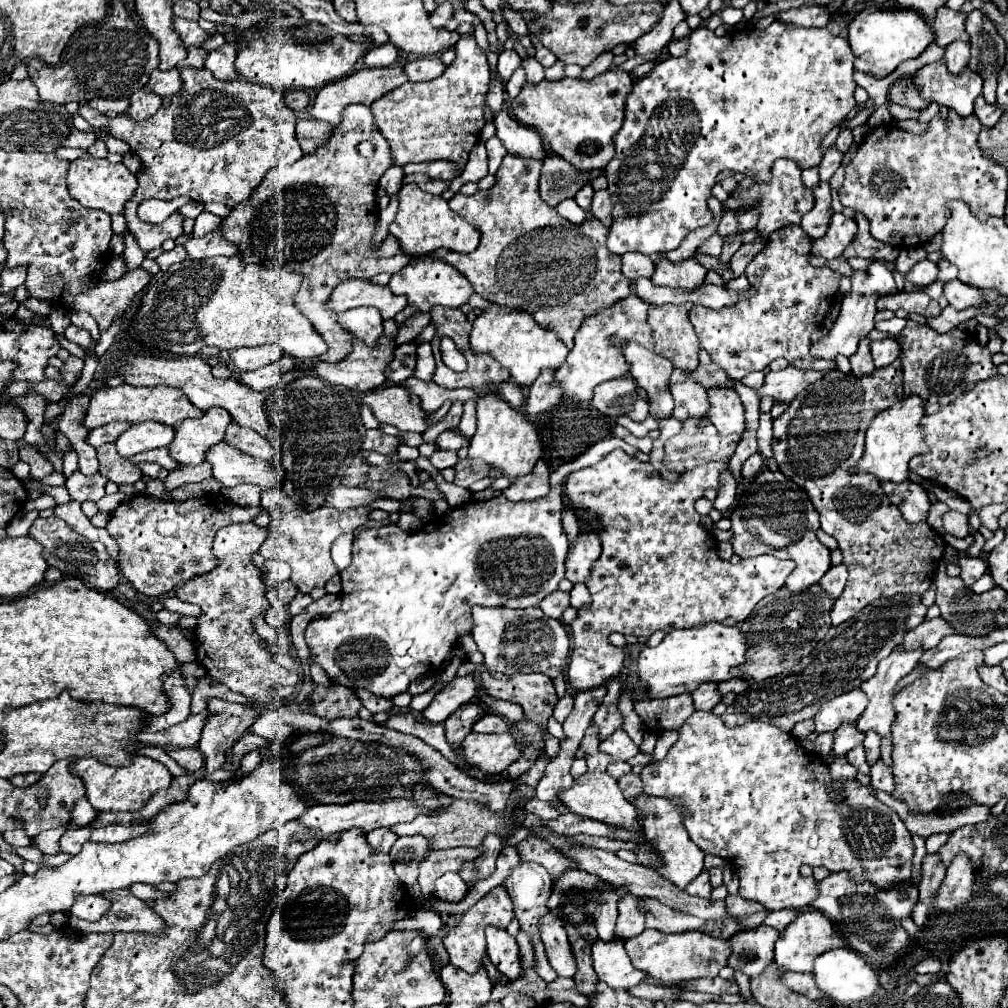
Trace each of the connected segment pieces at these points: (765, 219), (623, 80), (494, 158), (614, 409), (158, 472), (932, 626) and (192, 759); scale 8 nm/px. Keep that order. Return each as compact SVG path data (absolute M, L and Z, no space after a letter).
M781 158L773 164L769 182L753 184L751 188L745 188L745 190L737 188L737 190L731 192L731 196L741 198L741 200L755 200L753 206L741 206L739 212L747 212L747 210L757 212L757 216L759 216L759 222L757 222L759 234L757 234L757 238L759 240L767 240L773 230L779 230L785 224L799 224L801 216L805 212L809 212L815 204L813 192L809 188L805 188L803 182L801 182L801 168L797 168L797 164L793 164L793 160L789 160L789 158Z
M623 70L605 72L593 80L563 78L557 82L539 82L523 86L521 94L511 102L517 120L547 140L553 154L565 158L579 172L603 170L615 156L613 136L623 126L625 96L631 92L631 76Z
M495 136L489 138L485 142L485 146L487 146L487 156L489 156L489 172L495 174L497 168L499 168L499 164L501 164L501 160L503 160L503 156L507 154L507 148Z
M615 378L595 388L591 406L607 416L629 416L631 420L645 420L649 416L649 404L637 394L637 382L627 378Z
M141 462L141 464L137 464L139 466L139 470L145 474L145 476L151 476L151 478L161 478L161 480L165 480L165 476L169 474L165 468L161 468L159 464L147 464L147 462Z
M941 616L931 618L931 620L927 618L919 626L905 632L901 646L905 650L917 650L919 648L919 650L927 652L927 650L933 650L941 642L941 638L951 636L951 634L959 634L959 632L947 620L943 620Z
M175 748L175 750L169 752L169 756L171 756L181 768L185 768L185 770L191 772L191 774L195 774L195 772L199 772L199 770L203 768L203 756L201 756L201 752L199 752L197 748L183 748L183 750Z

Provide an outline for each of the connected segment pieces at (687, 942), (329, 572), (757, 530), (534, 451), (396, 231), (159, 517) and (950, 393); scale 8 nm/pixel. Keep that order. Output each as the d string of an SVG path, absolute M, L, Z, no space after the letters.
M653 928L643 930L641 934L625 940L627 954L631 962L647 972L651 978L661 980L663 984L677 984L681 980L693 978L715 978L719 970L727 964L729 956L729 942L717 940L703 932L679 932L679 934L665 934Z
M281 488L263 490L261 492L261 506L265 506L271 512L271 524L268 525L268 537L261 545L259 553L268 560L283 560L291 566L291 582L301 592L311 592L313 588L323 588L329 578L337 574L337 568L331 560L331 544L337 536L355 532L359 526L363 526L369 520L367 508L317 508L313 512L301 512L297 510L291 500L281 492Z
M763 470L755 476L749 486L745 486L743 494L737 498L735 510L731 512L733 522L733 552L739 558L751 558L757 554L771 554L777 548L777 556L795 560L795 570L787 578L787 590L791 594L801 594L817 584L823 574L831 568L829 550L817 540L819 530L819 514L813 508L809 496L803 488L799 488L793 480L785 478L779 470Z
M483 390L477 402L477 432L469 444L469 460L485 460L493 470L499 470L515 484L519 478L531 474L537 458L541 456L541 442L531 422L513 410L499 392Z
M405 184L399 190L399 210L389 226L389 232L399 240L401 250L409 256L421 256L429 254L437 248L445 248L451 252L469 254L479 246L479 232L473 224L469 224L465 218L457 216L449 206L447 200L441 196L423 192L417 184Z
M138 494L133 498L119 504L119 508L111 514L109 524L105 526L107 532L117 540L119 546L119 570L123 576L145 596L163 596L171 590L175 590L179 584L185 584L187 580L211 572L219 560L213 554L213 540L217 530L229 524L237 522L253 522L259 514L259 508L243 508L225 502L219 494L203 494L199 498L189 498L183 502L173 500L162 500L154 496Z
M907 320L907 326L901 330L901 362L903 362L903 388L905 396L919 396L925 402L925 414L935 414L941 406L957 398L965 388L971 388L973 382L987 380L997 374L995 364L991 362L991 352L981 348L977 338L959 328L939 334L927 324Z

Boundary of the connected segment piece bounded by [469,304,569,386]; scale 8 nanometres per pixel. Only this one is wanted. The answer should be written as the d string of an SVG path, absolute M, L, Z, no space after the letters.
M497 304L483 310L481 316L475 318L473 330L469 336L471 352L491 356L501 366L511 372L511 378L519 386L529 386L541 374L543 368L561 368L569 350L553 336L553 332L543 330L527 312L513 312L509 308L501 308Z

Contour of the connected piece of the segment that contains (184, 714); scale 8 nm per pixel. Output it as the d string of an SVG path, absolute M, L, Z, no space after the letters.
M175 670L171 676L163 676L163 686L172 707L165 714L152 718L148 726L145 726L143 732L158 732L172 725L178 724L187 719L190 715L191 696L185 690L185 682Z

